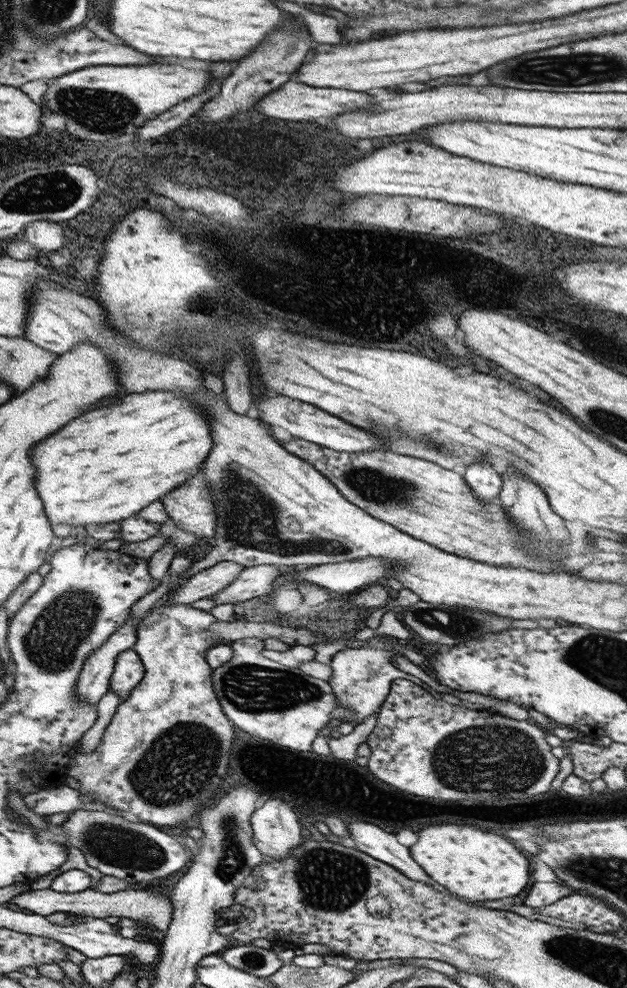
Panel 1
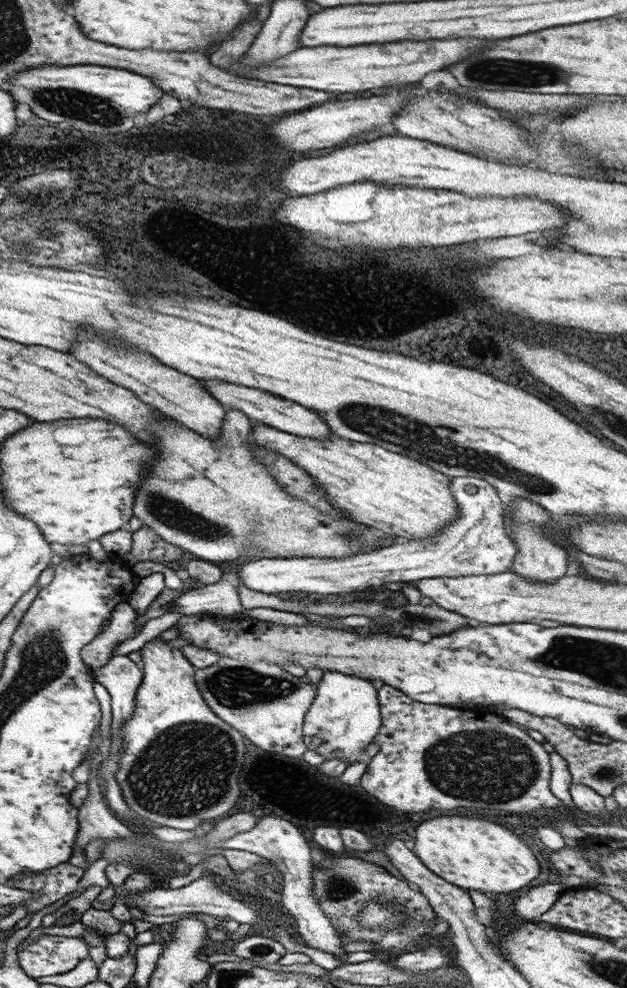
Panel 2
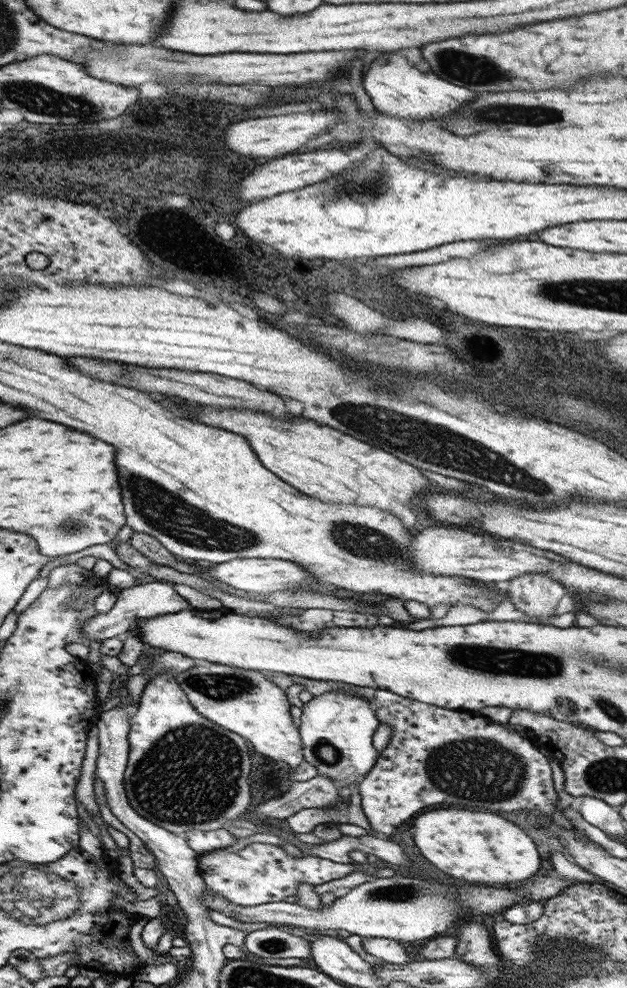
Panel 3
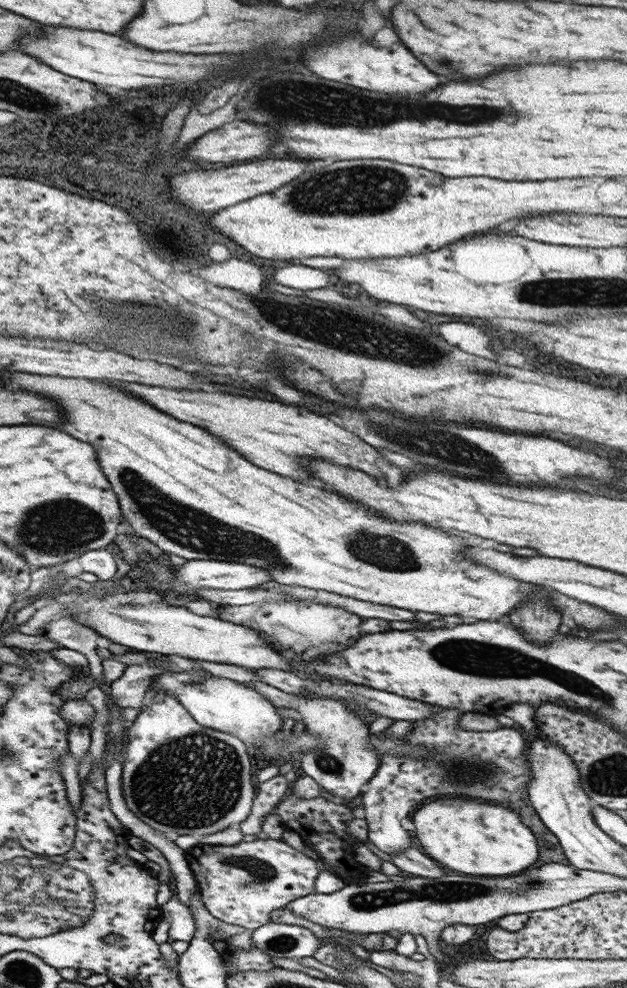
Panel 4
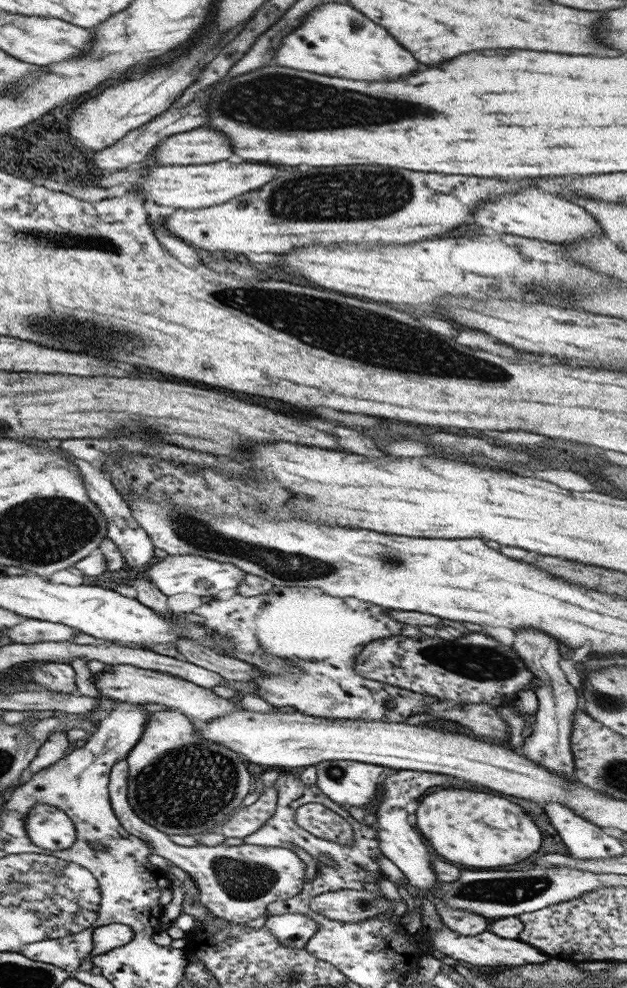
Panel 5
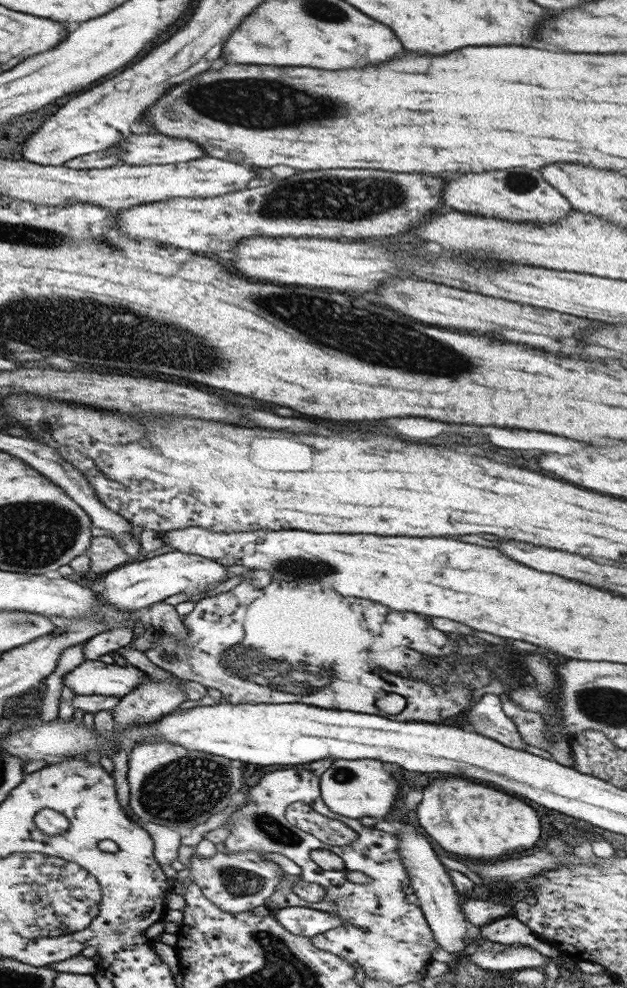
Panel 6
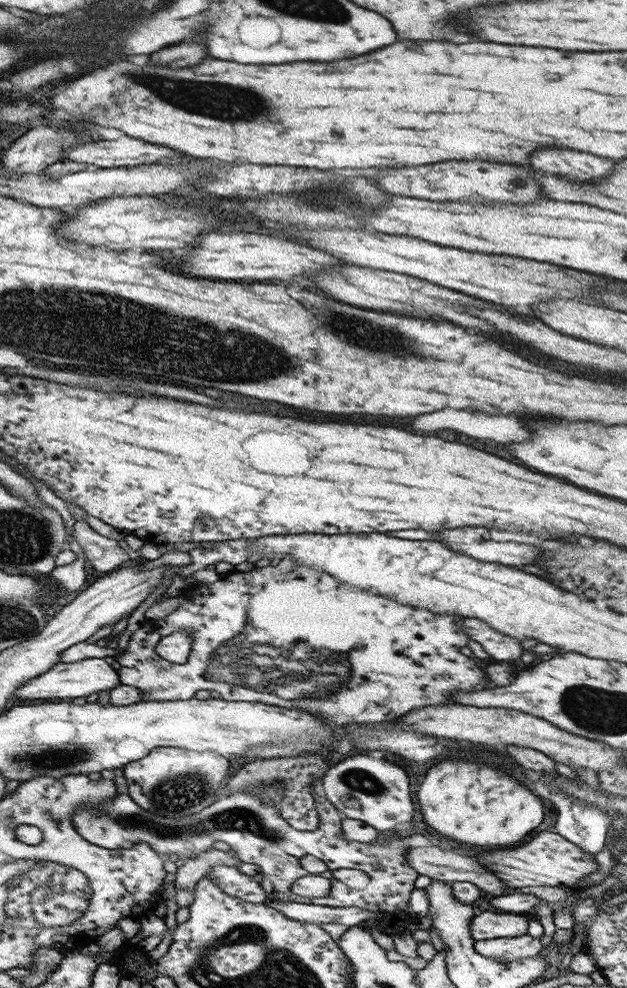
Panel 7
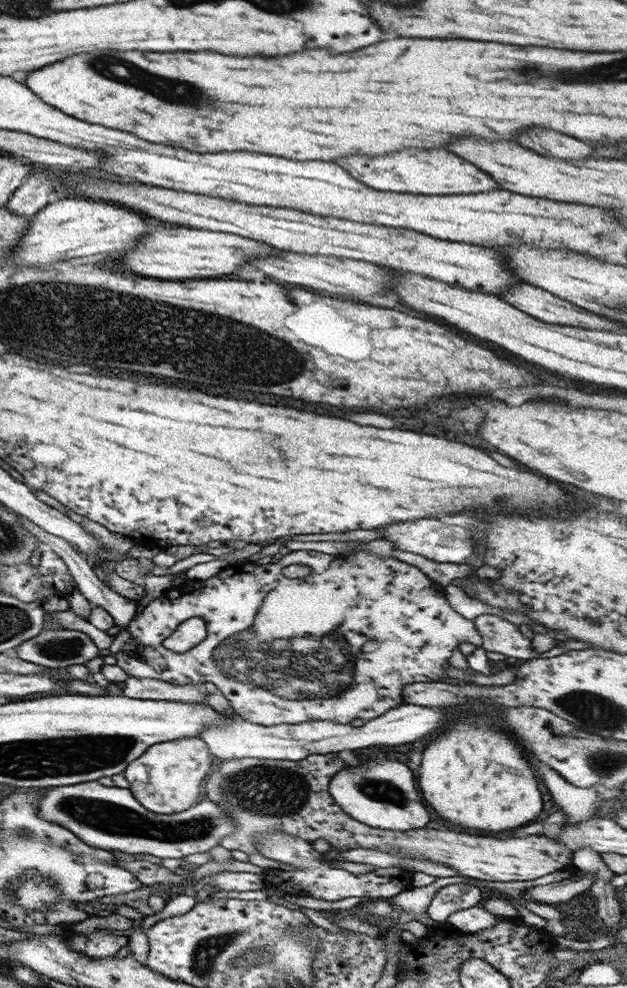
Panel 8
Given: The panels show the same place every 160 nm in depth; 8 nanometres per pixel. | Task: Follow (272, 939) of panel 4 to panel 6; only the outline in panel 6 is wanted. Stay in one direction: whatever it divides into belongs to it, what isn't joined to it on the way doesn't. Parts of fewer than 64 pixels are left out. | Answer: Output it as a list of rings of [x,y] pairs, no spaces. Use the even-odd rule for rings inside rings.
[[[281,906],[272,914],[287,932],[307,938],[317,936],[317,934],[338,927],[342,923],[338,916],[315,910],[313,907]]]

